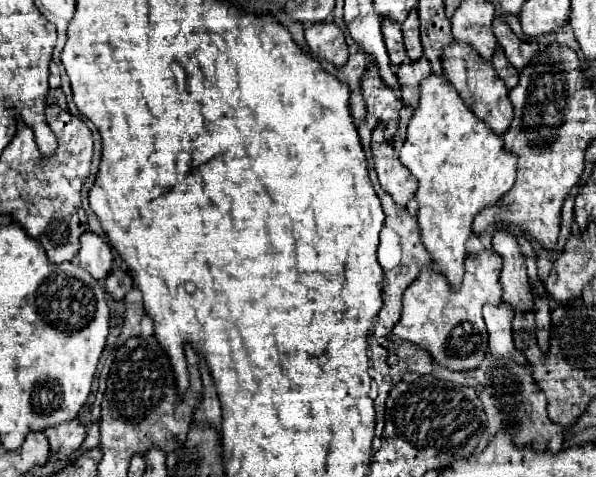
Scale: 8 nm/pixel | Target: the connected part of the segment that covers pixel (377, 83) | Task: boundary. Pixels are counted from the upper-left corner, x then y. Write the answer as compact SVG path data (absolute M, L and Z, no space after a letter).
M374 61L368 63L366 75L362 79L362 91L368 105L368 113L386 123L386 137L392 139L392 135L398 129L398 111L402 109L402 99L382 83L378 67L374 67Z

